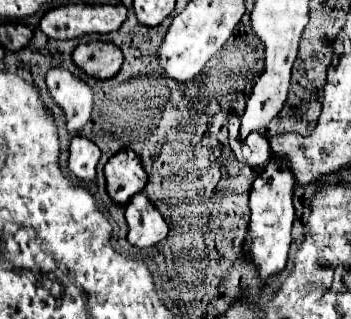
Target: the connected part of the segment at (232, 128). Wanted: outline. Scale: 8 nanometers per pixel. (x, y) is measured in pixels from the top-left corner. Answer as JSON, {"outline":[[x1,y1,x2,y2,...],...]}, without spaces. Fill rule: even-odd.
{"outline":[[229,118,229,142,239,162,247,162,253,166,263,166,271,158,268,139,259,132,251,133,246,139,239,136,239,118]]}

